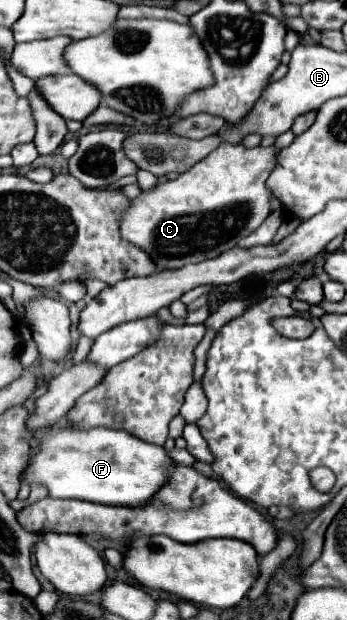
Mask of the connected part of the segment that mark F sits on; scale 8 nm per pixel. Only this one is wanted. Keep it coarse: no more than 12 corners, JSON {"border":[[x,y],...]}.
{"border":[[50,426],[20,480],[144,506],[172,464],[126,430]]}

